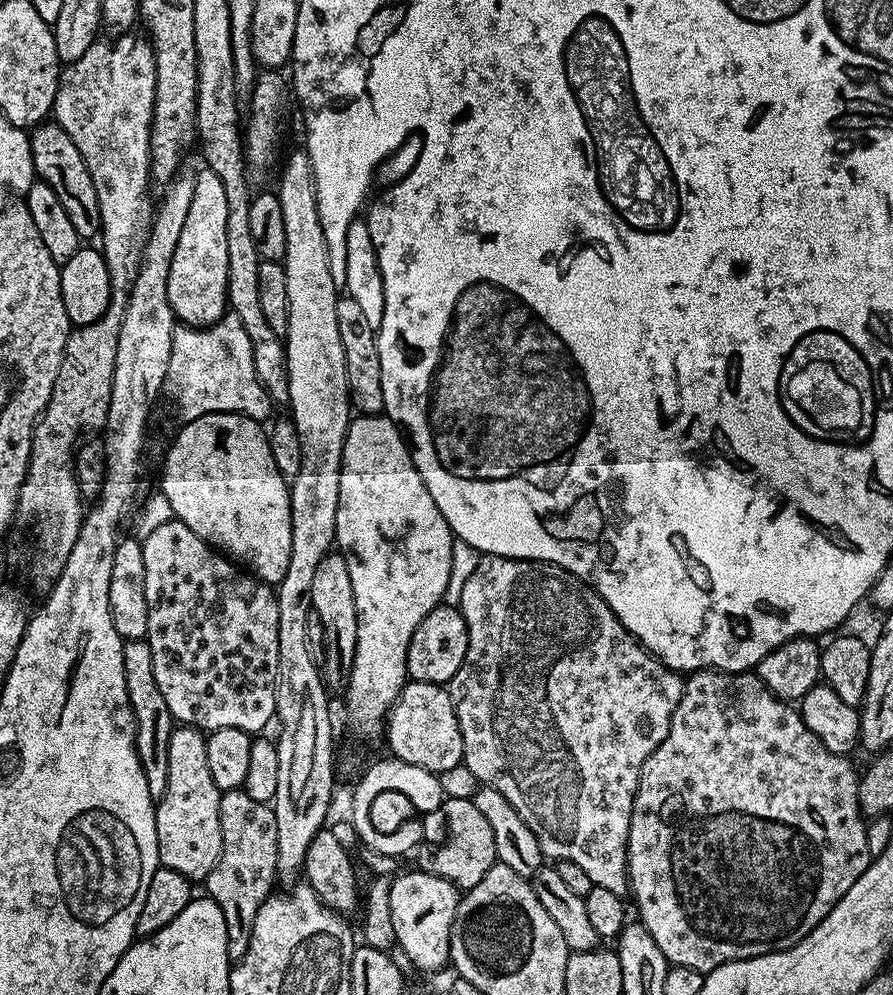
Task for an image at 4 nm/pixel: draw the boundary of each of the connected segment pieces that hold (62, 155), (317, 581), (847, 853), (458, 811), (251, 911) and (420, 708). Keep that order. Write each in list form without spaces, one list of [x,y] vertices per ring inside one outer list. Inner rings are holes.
[[[44,122],[31,129],[32,158],[37,177],[58,194],[58,202],[66,209],[74,230],[78,230],[81,241],[100,235],[100,211],[98,210],[98,194],[94,194],[94,178],[86,170],[86,162],[82,162],[82,154],[78,154],[78,146],[70,142],[70,134],[62,130],[55,122]]]
[[[339,551],[328,552],[322,558],[322,562],[318,562],[318,570],[314,574],[314,586],[310,586],[310,594],[312,595],[312,611],[318,614],[318,622],[322,622],[324,687],[328,690],[343,689],[352,672],[354,650],[358,638],[358,618],[354,606],[354,586],[350,586],[350,570],[346,570],[346,558]]]
[[[755,671],[693,672],[684,681],[684,693],[670,718],[670,730],[660,745],[646,758],[630,814],[628,835],[628,887],[640,911],[639,923],[658,942],[658,950],[672,966],[690,966],[705,974],[718,966],[735,960],[754,958],[771,952],[785,952],[794,947],[828,911],[858,882],[858,878],[872,863],[870,846],[866,846],[866,817],[860,810],[858,786],[860,772],[848,761],[847,755],[831,752],[806,726],[799,711],[789,701],[779,700],[765,686]]]
[[[445,799],[442,805],[443,814],[444,824],[448,827],[448,837],[445,838],[444,844],[438,845],[429,854],[427,871],[446,878],[460,890],[478,886],[486,870],[490,870],[498,863],[494,850],[494,832],[490,830],[490,822],[486,822],[482,810],[478,810],[475,799]]]
[[[243,788],[221,795],[220,821],[222,854],[214,870],[210,870],[206,892],[214,902],[218,902],[222,918],[226,918],[226,950],[229,961],[235,962],[246,954],[246,946],[250,946],[250,934],[254,930],[254,917],[258,915],[262,902],[273,895],[272,883],[278,880],[278,827],[273,805],[257,802]]]
[[[417,680],[405,684],[388,712],[386,736],[387,732],[387,751],[402,762],[437,774],[464,762],[462,730],[458,726],[456,704],[447,687]]]

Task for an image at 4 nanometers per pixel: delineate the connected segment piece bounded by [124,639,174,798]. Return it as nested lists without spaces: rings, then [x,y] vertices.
[[[147,639],[129,640],[125,643],[124,673],[126,690],[130,694],[130,706],[136,716],[136,753],[142,762],[150,794],[159,798],[166,790],[166,776],[170,774],[170,734],[174,721],[170,706],[166,706],[166,698],[162,698],[162,690],[158,690],[158,682],[154,679],[154,657],[150,655]]]

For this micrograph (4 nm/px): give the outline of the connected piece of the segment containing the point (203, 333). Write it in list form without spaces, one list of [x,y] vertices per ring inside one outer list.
[[[231,314],[221,317],[212,327],[176,327],[174,342],[170,346],[166,396],[176,403],[176,412],[184,422],[219,412],[243,412],[251,420],[264,422],[274,411],[272,399],[266,394],[262,382],[258,382],[258,370],[254,370],[254,350],[250,350],[250,337],[246,335],[246,330],[242,330],[242,321]]]

